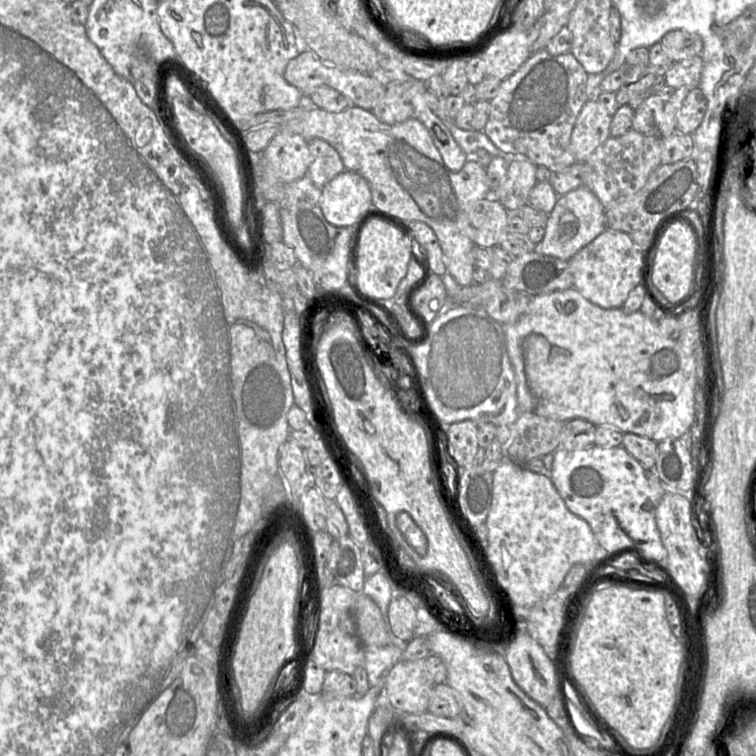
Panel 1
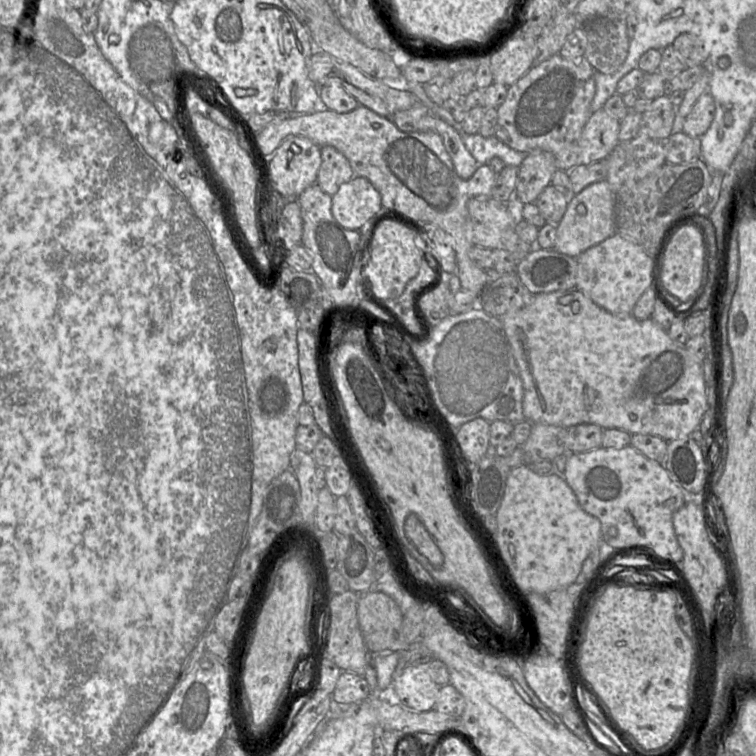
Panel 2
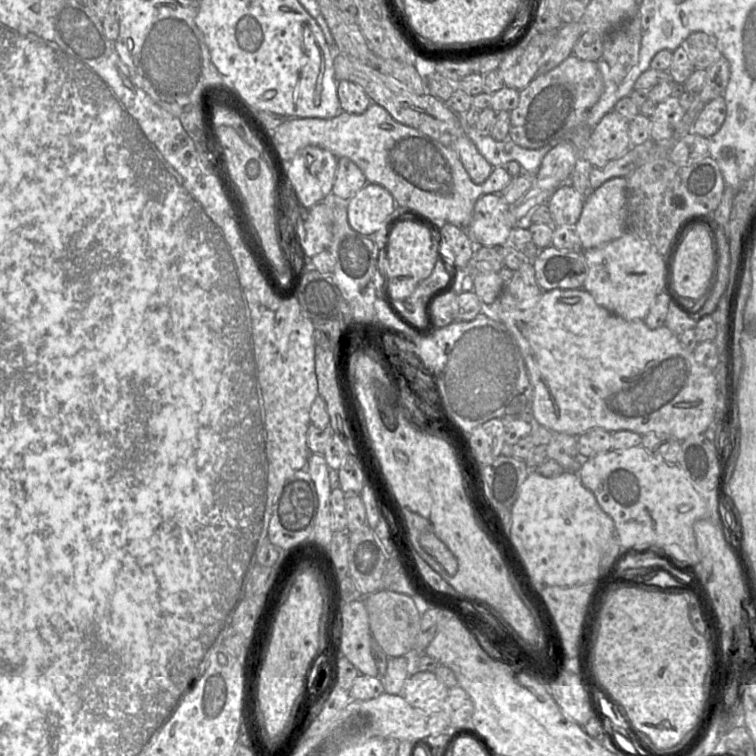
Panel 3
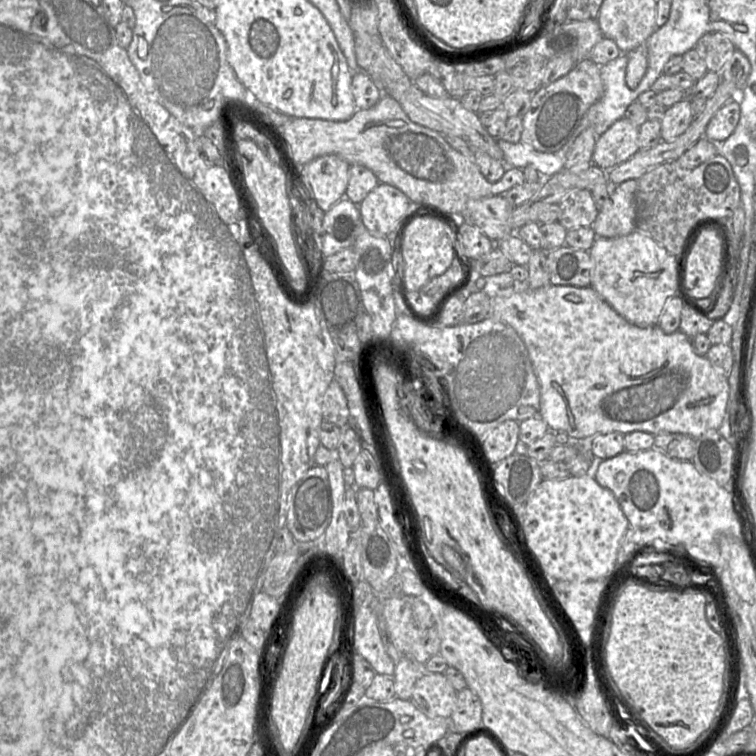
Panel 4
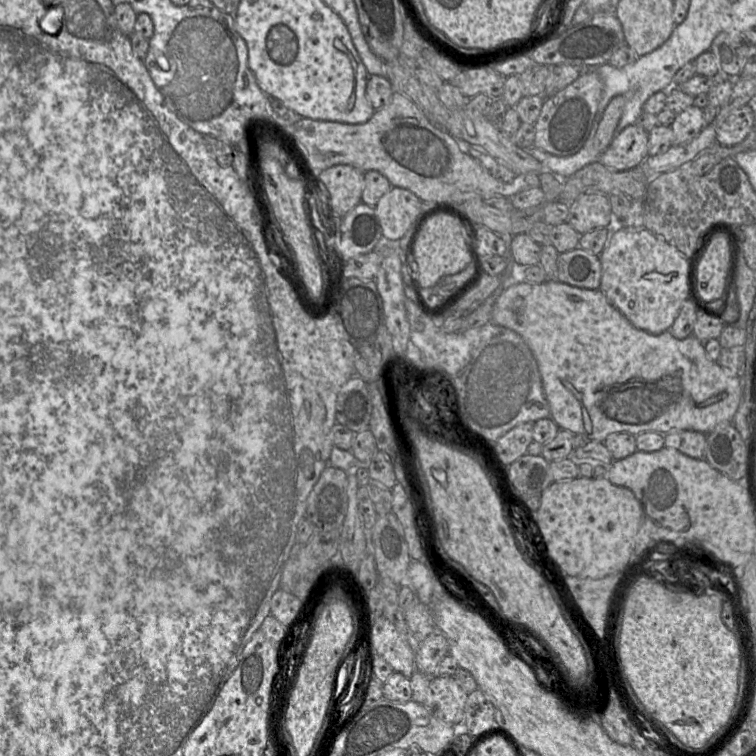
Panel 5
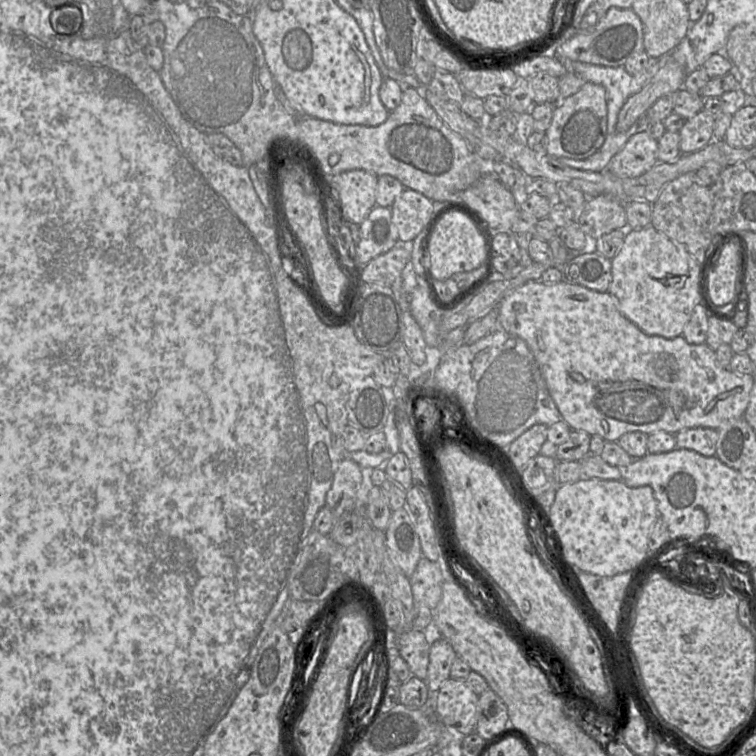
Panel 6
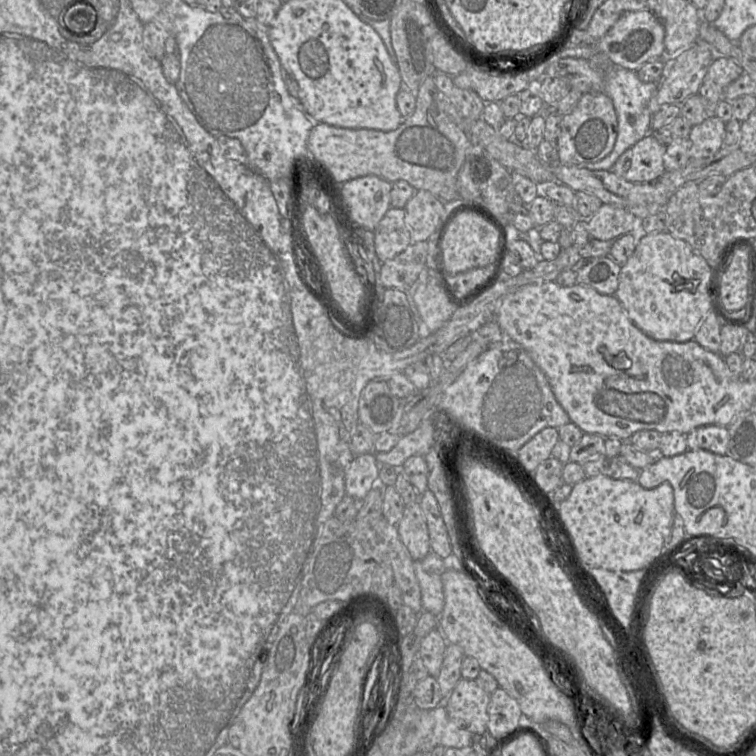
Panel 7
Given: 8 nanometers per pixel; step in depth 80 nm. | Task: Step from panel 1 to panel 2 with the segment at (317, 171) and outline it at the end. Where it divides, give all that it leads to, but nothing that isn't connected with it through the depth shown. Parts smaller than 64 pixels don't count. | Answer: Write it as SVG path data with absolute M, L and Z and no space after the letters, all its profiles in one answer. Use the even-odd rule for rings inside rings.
M332 146L321 147L321 165L316 184L322 191L333 196L340 186L350 181L355 174L348 159Z

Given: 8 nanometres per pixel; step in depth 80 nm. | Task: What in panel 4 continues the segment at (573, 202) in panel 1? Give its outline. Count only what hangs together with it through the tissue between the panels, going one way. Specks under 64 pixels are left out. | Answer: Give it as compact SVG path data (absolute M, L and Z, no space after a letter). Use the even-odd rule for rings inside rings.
M636 179L611 186L609 197L599 207L597 217L590 226L596 238L622 237L636 230L636 189Z

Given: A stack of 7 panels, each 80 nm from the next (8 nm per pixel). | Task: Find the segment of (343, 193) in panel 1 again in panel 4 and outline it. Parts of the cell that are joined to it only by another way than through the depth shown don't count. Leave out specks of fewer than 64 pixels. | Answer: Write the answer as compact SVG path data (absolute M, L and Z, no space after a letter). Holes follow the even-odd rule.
M379 183L358 205L363 226L367 232L376 237L387 237L407 223L409 215L421 204L413 204L398 188Z

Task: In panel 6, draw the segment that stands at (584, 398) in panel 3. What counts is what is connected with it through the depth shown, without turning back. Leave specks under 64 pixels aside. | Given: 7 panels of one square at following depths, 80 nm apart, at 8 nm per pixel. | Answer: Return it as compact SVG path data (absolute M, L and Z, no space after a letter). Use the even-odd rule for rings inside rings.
M530 281L503 297L498 305L498 317L500 329L524 340L532 351L562 420L572 430L585 431L590 436L599 436L606 441L617 442L621 436L629 432L651 434L656 431L665 431L676 435L685 429L699 427L717 429L730 420L743 417L750 402L751 391L754 386L754 376L752 374L738 374L730 371L728 368L723 368L717 362L714 350L705 343L691 344L682 336L664 338L644 333L620 312L614 299L608 292L591 290L568 281L558 283Z

